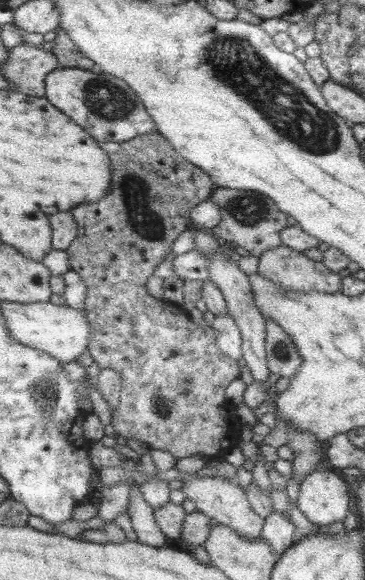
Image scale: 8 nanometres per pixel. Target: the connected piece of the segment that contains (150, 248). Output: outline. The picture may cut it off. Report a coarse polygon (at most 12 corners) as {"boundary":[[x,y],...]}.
{"boundary":[[157,130],[72,212],[115,433],[238,445],[237,361],[147,280],[215,190]]}

